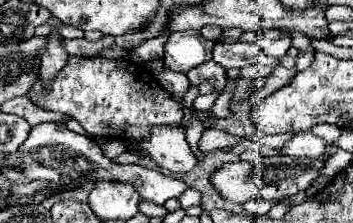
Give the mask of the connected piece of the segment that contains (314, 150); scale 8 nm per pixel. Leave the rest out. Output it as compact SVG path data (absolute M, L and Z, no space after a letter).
M300 131L290 141L286 141L278 151L282 155L290 155L290 157L316 159L316 157L328 155L328 145L324 139L316 137L312 131Z

